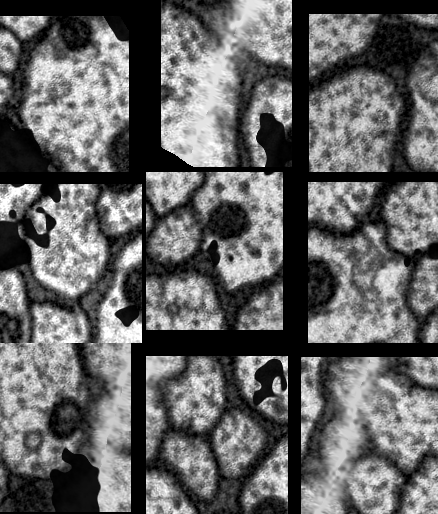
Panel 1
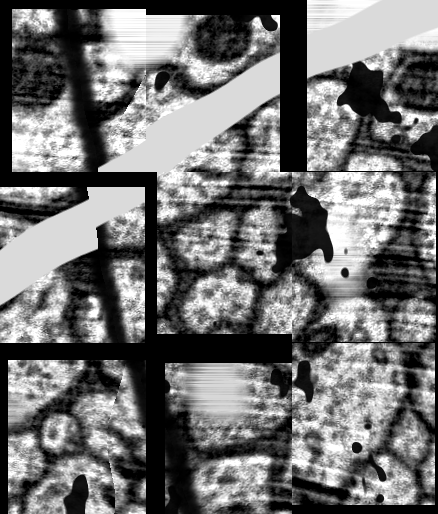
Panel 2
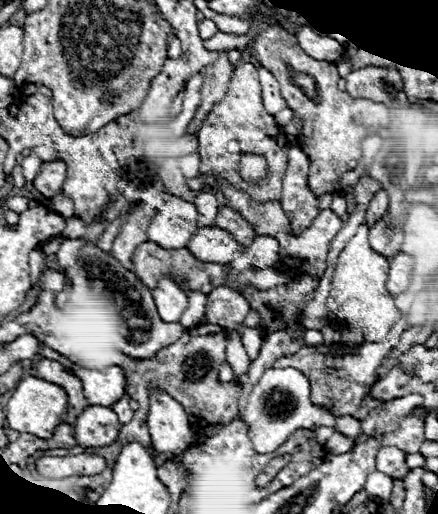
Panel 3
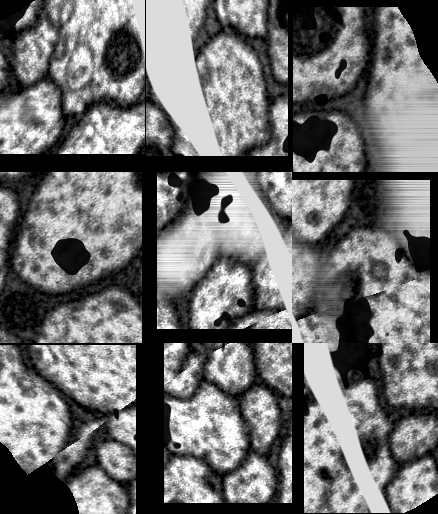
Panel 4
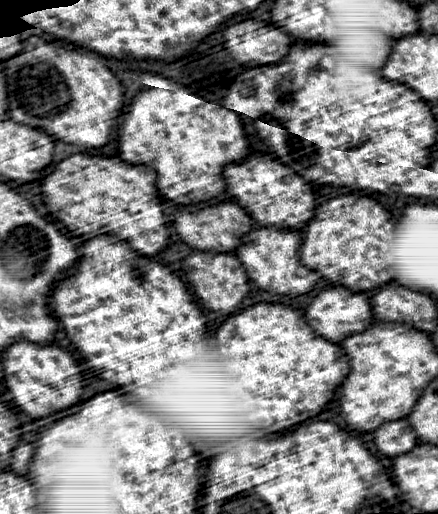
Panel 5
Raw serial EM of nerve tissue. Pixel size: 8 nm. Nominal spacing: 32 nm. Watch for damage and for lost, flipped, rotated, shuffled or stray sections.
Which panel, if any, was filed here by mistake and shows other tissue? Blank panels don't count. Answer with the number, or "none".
3

